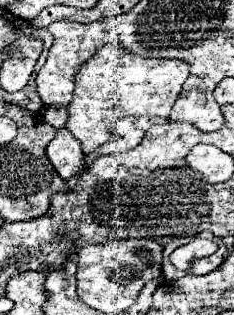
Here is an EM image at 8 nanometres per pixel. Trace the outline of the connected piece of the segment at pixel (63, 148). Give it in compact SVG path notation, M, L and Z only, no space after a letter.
M67 129L57 131L57 137L47 145L47 157L65 181L77 175L85 165L85 153L81 151L81 145Z

